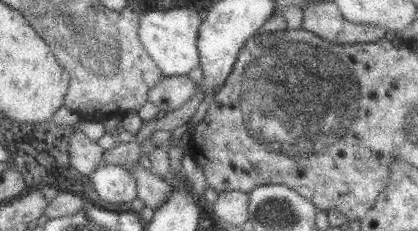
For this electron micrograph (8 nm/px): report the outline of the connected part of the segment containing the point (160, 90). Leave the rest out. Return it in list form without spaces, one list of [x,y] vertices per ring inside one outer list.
[[[185,75],[164,76],[147,92],[147,101],[158,111],[171,112],[193,97],[196,86]]]

